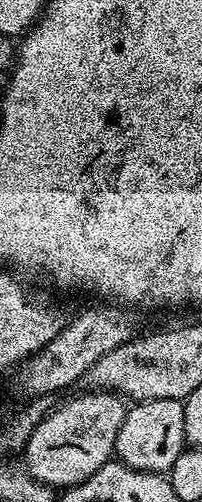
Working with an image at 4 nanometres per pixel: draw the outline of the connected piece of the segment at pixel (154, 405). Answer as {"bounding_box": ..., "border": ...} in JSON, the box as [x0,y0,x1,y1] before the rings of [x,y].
{"bounding_box":[113,400,186,474],"border":[[[147,400],[130,405],[113,445],[116,461],[144,474],[165,474],[186,449],[182,400]]]}

